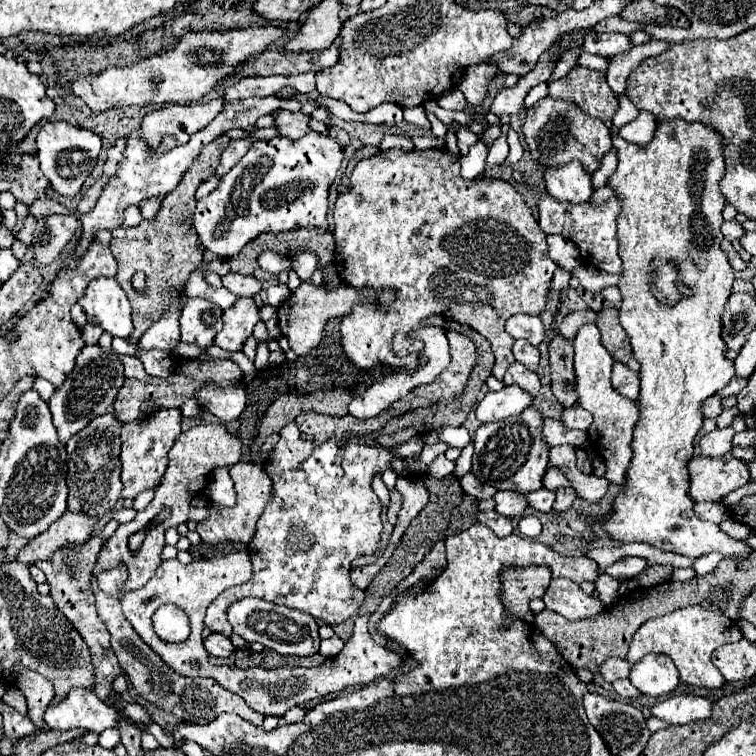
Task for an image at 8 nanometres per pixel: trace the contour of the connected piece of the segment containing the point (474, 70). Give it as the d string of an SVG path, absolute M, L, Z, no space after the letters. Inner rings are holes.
M481 64L467 66L463 78L457 84L457 88L465 94L465 100L469 104L481 106L483 104L483 98L487 94L487 84L489 84L489 80L493 76L495 76L493 66L481 66Z

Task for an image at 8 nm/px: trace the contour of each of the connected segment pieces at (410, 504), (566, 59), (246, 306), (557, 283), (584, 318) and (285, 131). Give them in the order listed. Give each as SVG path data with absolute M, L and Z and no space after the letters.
M399 477L395 488L403 496L403 506L399 510L399 516L417 516L425 508L427 500L429 500L429 492L425 488L422 478Z
M580 46L566 52L557 62L556 68L547 83L552 83L566 76L577 65L577 57L582 53L582 51L583 49Z
M239 298L237 304L223 310L223 330L215 338L215 346L229 352L241 350L257 322L259 322L259 306L255 304L255 300Z
M557 268L555 270L555 278L553 278L553 290L563 290L567 284L569 284L569 278L571 278L571 272L567 272L565 268Z
M593 310L571 312L571 314L569 314L569 316L565 316L565 320L561 322L561 328L559 328L559 332L561 332L565 338L573 340L573 338L575 338L575 334L577 334L577 330L579 330L581 326L585 326L585 324L591 324L591 322L595 322L595 318L597 318L597 314L595 314Z
M277 110L273 114L273 128L279 132L279 136L299 140L309 132L309 116L303 112L287 112L287 110Z

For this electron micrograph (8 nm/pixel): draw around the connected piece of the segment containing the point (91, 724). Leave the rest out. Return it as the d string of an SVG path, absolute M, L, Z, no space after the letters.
M87 688L69 690L65 698L53 700L43 714L43 722L53 730L81 728L97 734L107 728L117 728L121 718L121 712L101 702Z

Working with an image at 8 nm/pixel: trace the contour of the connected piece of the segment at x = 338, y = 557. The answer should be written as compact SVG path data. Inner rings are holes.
M279 438L279 442L273 446L271 454L267 456L263 468L273 480L273 494L269 504L265 506L261 518L257 520L257 534L251 540L249 556L253 564L253 576L249 582L235 586L231 590L225 590L217 600L211 602L205 614L205 628L209 632L221 632L229 639L233 633L232 626L227 622L227 604L245 598L255 596L273 604L281 604L287 608L297 608L307 614L311 614L317 620L325 620L329 624L345 622L351 618L361 604L365 602L365 592L355 588L351 584L349 572L351 562L363 554L375 554L379 546L381 536L381 502L377 494L371 488L371 480L375 474L385 470L395 470L393 460L399 458L395 452L387 448L375 448L365 444L347 444L341 452L339 468L335 468L333 476L313 476L303 466L305 460L313 454L315 444L303 438L287 440Z

